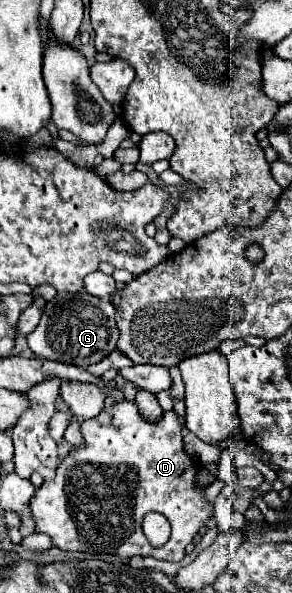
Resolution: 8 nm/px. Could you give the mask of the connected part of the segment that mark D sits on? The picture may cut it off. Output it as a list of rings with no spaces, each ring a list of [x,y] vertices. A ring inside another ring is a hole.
[[[117,401],[93,417],[81,423],[83,445],[71,447],[67,457],[57,467],[57,475],[45,481],[37,495],[31,499],[31,513],[37,523],[39,533],[47,533],[53,545],[63,551],[93,551],[111,553],[119,557],[155,557],[165,561],[181,561],[185,557],[185,547],[193,541],[207,519],[213,517],[213,505],[205,499],[205,489],[197,485],[199,465],[183,449],[181,417],[175,411],[167,411],[159,423],[149,423],[139,415],[135,401]],[[149,511],[163,513],[171,527],[171,539],[163,547],[149,545],[141,531],[141,519]]]

